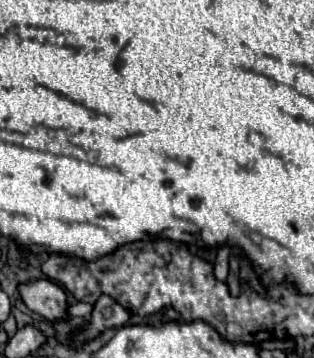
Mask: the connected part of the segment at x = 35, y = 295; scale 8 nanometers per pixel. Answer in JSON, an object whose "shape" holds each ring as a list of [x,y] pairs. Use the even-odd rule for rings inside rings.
{"shape":[[[40,279],[28,285],[20,285],[20,297],[26,307],[48,321],[66,321],[68,319],[68,299],[60,285]]]}

